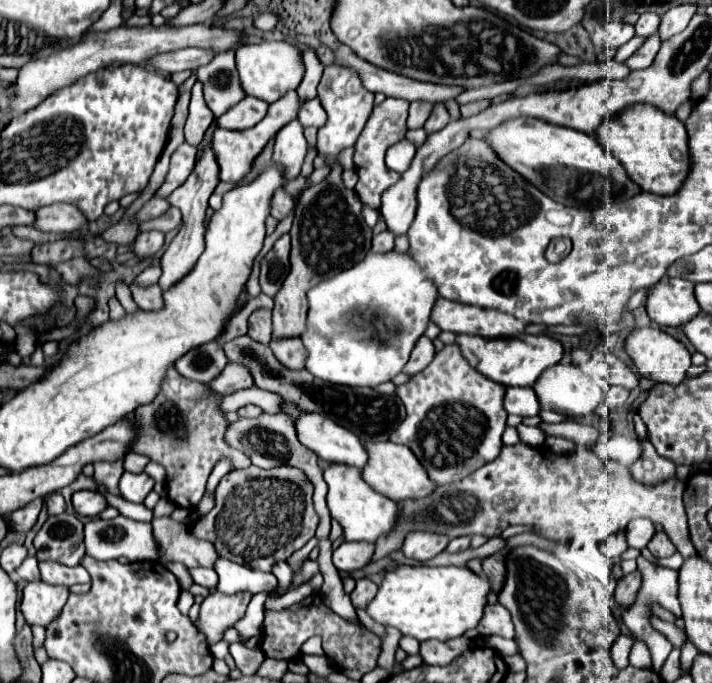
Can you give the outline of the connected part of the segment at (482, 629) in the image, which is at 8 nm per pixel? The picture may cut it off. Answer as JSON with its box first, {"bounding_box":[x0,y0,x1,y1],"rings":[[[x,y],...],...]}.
{"bounding_box":[469,604,515,638],"rings":[[[487,604],[481,622],[477,624],[477,628],[469,630],[469,634],[473,634],[475,638],[479,636],[503,636],[503,638],[513,638],[515,636],[515,628],[513,628],[513,620],[509,616],[509,610],[503,604]]]}

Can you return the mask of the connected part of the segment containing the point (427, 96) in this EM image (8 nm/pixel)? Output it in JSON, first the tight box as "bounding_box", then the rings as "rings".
{"bounding_box":[335,54,463,104],"rings":[[[351,54],[349,58],[335,60],[335,62],[353,68],[359,74],[363,86],[369,92],[373,92],[373,94],[383,92],[385,96],[403,98],[403,100],[409,100],[409,102],[427,100],[427,102],[435,102],[437,104],[437,102],[445,102],[449,98],[455,98],[459,92],[463,92],[463,88],[457,88],[457,86],[441,86],[441,84],[417,82],[413,78],[407,78],[407,76],[401,76],[401,74],[395,74],[395,72],[377,68],[373,64],[367,64],[357,54]]]}

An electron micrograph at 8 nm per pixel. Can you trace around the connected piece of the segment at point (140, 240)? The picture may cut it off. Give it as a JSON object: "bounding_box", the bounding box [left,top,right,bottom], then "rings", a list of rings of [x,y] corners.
{"bounding_box":[135,230,165,256],"rings":[[[151,230],[151,232],[139,232],[135,238],[135,254],[137,256],[153,256],[163,246],[165,234]]]}

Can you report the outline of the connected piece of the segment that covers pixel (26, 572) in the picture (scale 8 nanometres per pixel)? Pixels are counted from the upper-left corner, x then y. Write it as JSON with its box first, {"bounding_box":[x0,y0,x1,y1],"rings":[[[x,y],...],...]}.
{"bounding_box":[17,556,41,580],"rings":[[[27,556],[25,558],[25,562],[17,568],[17,574],[23,578],[23,580],[39,580],[41,578],[41,572],[39,572],[39,562],[37,562],[37,558],[33,558],[33,556]]]}

